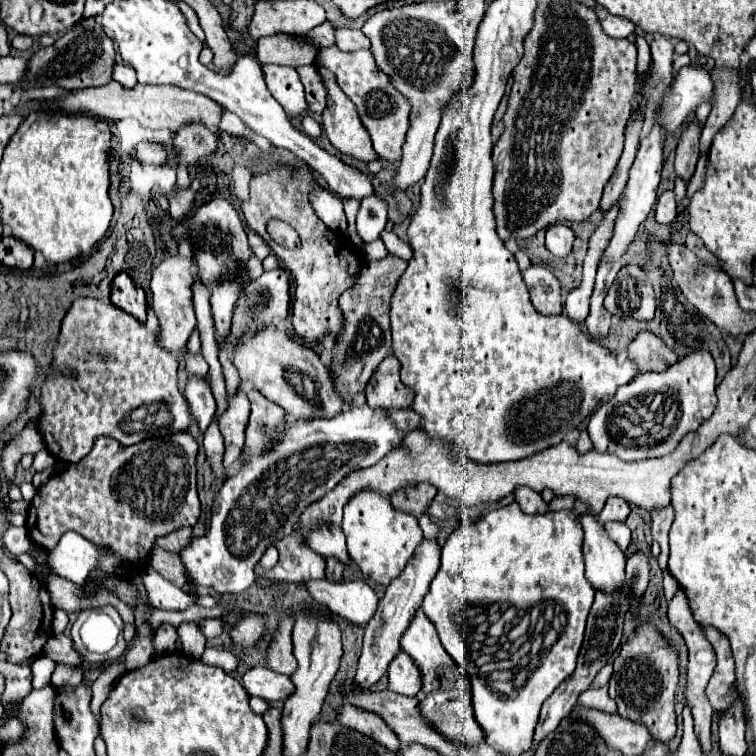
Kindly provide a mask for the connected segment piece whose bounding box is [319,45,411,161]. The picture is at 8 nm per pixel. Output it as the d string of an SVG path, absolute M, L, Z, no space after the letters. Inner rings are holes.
M333 45L319 49L319 55L321 63L327 65L337 75L341 89L355 103L359 119L363 127L369 131L373 149L379 153L379 157L385 161L401 161L401 147L405 143L405 133L409 129L411 105L403 93L397 93L397 89L393 89L393 81L389 81L389 77L385 77L385 73L377 69L373 53L369 49L343 53Z

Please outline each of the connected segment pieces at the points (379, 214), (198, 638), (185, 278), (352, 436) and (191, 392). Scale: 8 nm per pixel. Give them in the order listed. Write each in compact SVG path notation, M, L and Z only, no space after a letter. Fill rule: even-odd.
M371 195L361 201L361 209L357 213L357 235L363 245L379 239L381 231L387 223L387 205L381 195Z
M194 621L183 623L177 628L182 651L186 657L199 660L206 647L206 638Z
M173 255L167 257L165 261L161 261L155 271L153 271L153 279L151 279L151 291L153 291L153 311L159 319L159 335L157 341L163 349L167 351L179 351L185 347L191 331L195 329L197 321L195 321L195 311L193 311L193 303L191 303L191 283L193 283L193 272L196 272L196 264L193 261L193 255ZM179 257L185 257L179 259Z
M369 405L349 407L333 419L315 417L311 421L293 421L293 423L291 419L287 419L287 433L281 437L281 445L277 445L273 453L253 457L249 463L245 463L239 469L237 475L229 477L227 483L223 483L221 491L215 495L213 501L213 515L209 529L201 537L193 537L191 543L179 551L181 563L185 565L187 571L189 591L201 587L201 589L215 589L219 595L223 595L223 593L241 593L249 589L257 579L255 565L259 563L265 549L281 541L285 535L293 533L295 523L299 521L299 515L307 505L319 501L325 493L335 489L345 475L357 469L377 465L377 461L381 461L381 457L385 457L391 449L401 447L403 437L405 433L397 429L389 411L373 409Z
M189 377L187 387L185 387L185 397L199 423L199 431L205 433L205 429L213 423L215 411L217 411L215 397L213 397L209 385L205 385L205 381L201 377Z

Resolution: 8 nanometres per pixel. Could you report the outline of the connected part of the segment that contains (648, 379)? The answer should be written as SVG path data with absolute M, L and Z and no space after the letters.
M697 349L685 355L661 373L647 371L637 375L637 379L629 385L621 385L607 403L601 403L591 413L587 433L593 441L593 449L613 453L623 461L639 461L671 453L685 433L695 431L713 415L717 405L715 385L715 361L707 349Z

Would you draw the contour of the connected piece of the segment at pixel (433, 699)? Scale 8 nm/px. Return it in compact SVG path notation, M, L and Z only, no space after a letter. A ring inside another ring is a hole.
M421 609L415 613L409 629L405 631L401 639L401 649L415 661L415 665L421 671L423 687L417 693L417 699L419 699L421 715L429 721L429 725L433 725L433 729L437 729L437 733L441 733L447 741L453 741L461 747L473 749L485 743L485 731L477 725L477 719L473 717L469 677L463 675L457 663L447 655L433 623L425 617Z

